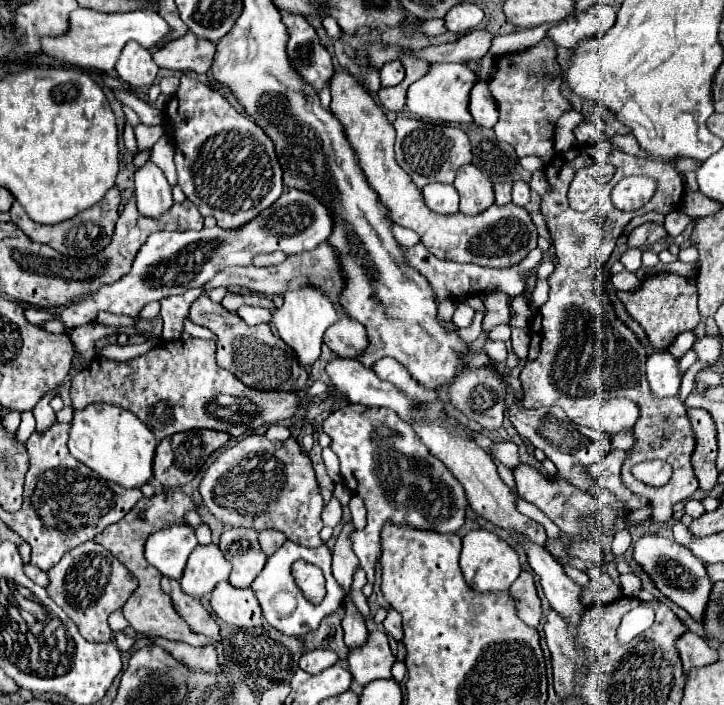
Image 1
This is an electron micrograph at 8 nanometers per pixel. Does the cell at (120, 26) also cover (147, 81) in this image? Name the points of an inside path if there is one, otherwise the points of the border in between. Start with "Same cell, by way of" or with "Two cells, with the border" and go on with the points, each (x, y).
Two cells, with the border (115, 73), (118, 58), (129, 41), (138, 41), (138, 44), (150, 50)

